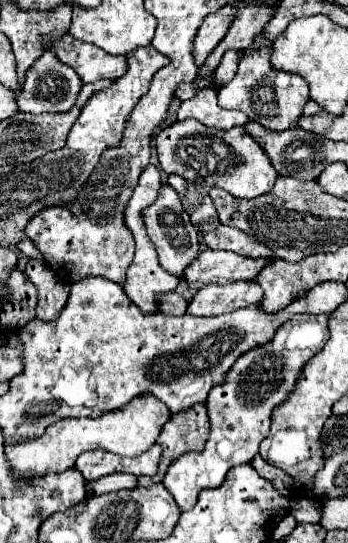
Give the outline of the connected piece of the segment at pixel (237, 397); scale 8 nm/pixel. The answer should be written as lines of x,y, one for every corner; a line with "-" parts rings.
329,313
321,315
295,315
277,329
275,337
267,345
259,345
243,353
227,371
225,381
215,385
207,399
207,411
211,421
211,433
201,453
187,453
179,457
167,469
163,485
171,491
181,511
195,507
203,489
219,487
231,467
251,463
251,457
259,453
259,443
269,435
273,409
287,401
293,393
297,379
305,363
317,355
329,339

